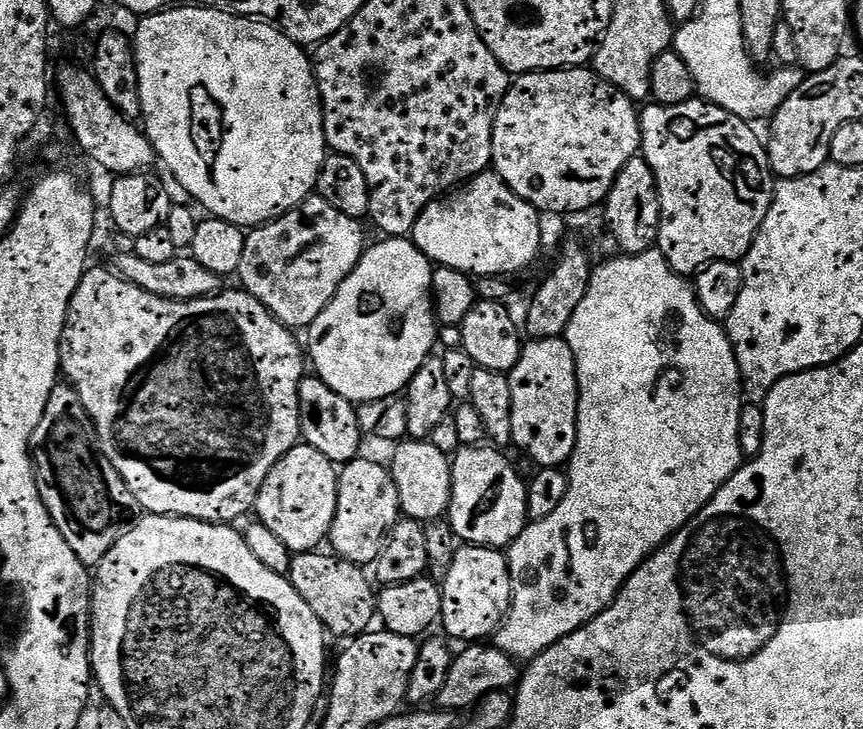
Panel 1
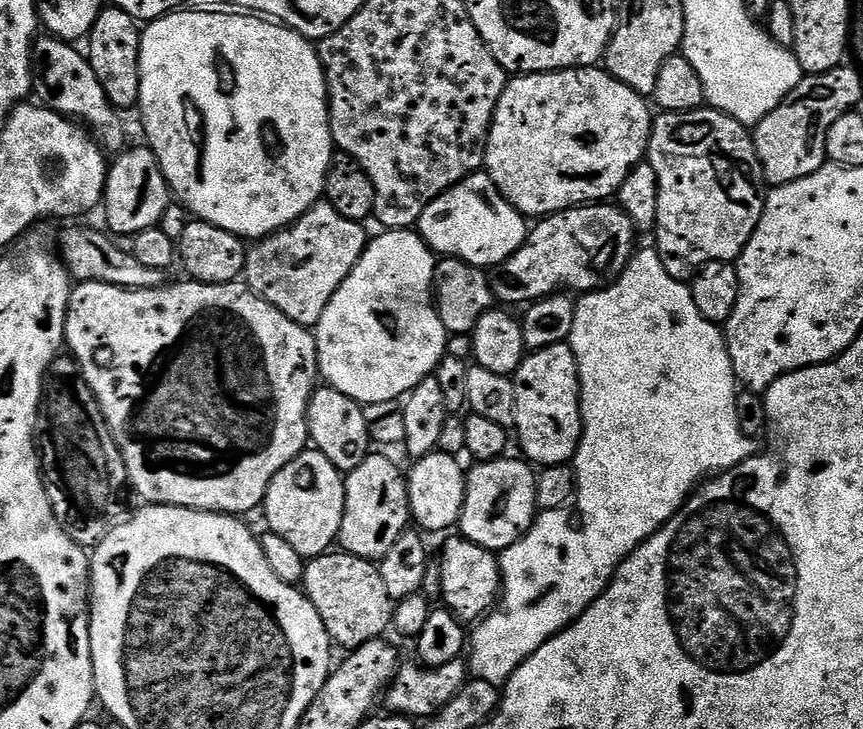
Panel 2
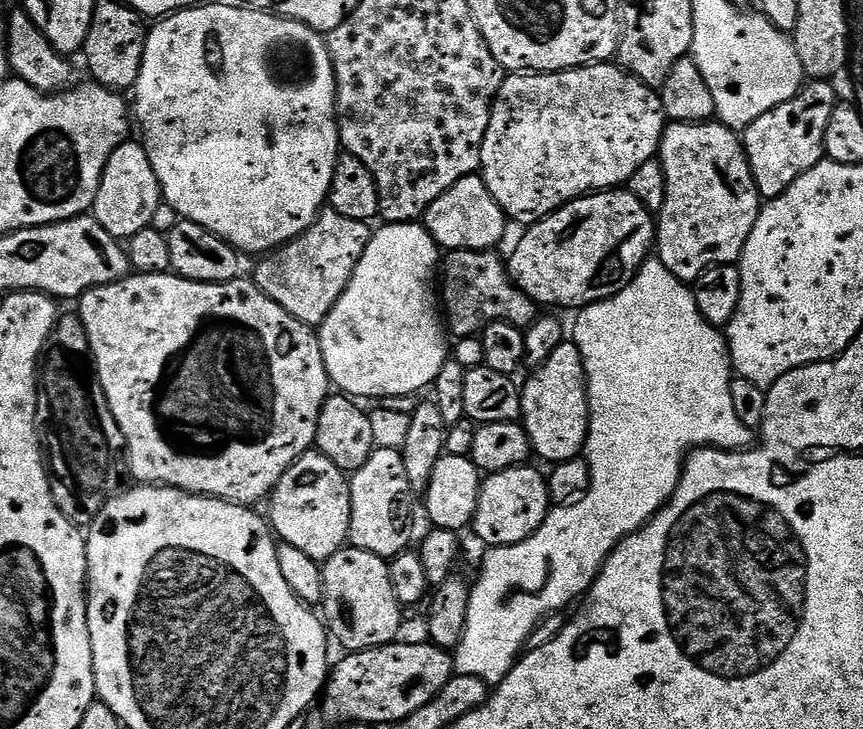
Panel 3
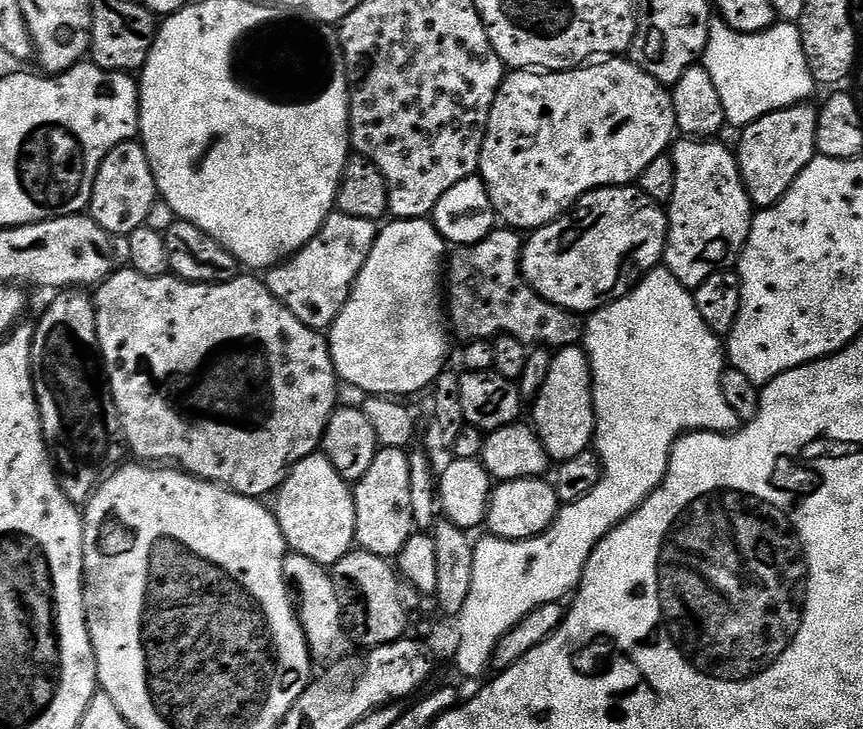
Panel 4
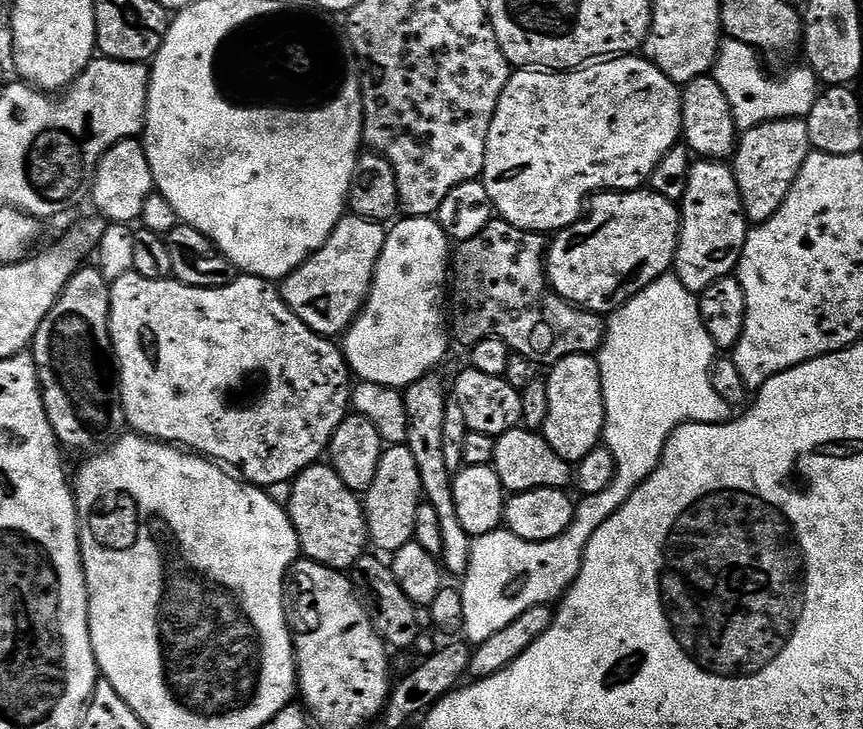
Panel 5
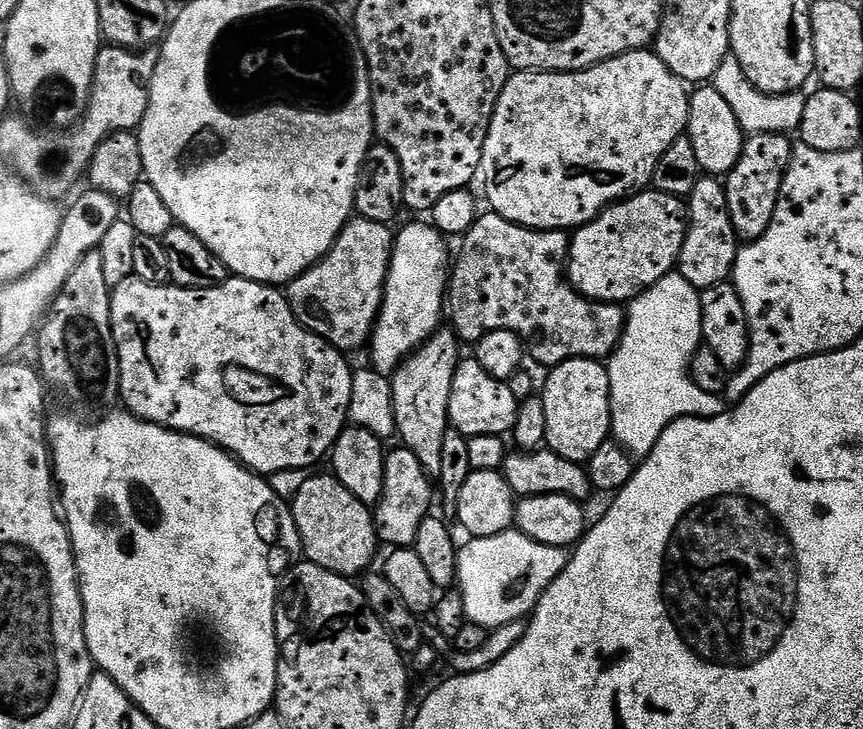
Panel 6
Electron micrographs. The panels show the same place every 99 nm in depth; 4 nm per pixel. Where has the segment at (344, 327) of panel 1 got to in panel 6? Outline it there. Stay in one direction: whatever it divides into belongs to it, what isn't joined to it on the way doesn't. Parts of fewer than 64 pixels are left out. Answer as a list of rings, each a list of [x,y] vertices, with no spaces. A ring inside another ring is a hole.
[[[415,220],[401,227],[392,242],[384,299],[370,333],[371,367],[385,374],[395,373],[401,360],[411,356],[433,332],[441,327],[446,312],[446,289],[450,275],[450,252],[445,237],[431,223]]]

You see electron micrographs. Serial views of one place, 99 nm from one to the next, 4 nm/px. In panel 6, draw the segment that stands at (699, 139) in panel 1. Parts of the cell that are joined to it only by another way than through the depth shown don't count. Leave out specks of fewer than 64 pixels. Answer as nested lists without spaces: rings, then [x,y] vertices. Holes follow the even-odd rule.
[[[701,178],[686,200],[688,232],[680,251],[678,271],[697,290],[725,283],[731,277],[738,251],[738,237],[727,208],[725,185],[716,178]]]

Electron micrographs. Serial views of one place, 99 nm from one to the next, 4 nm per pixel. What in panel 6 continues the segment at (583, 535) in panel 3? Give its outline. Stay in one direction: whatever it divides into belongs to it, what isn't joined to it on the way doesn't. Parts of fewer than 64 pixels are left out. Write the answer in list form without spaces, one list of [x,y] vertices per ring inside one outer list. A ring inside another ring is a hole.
[[[679,271],[667,272],[662,279],[644,289],[626,308],[624,333],[616,349],[607,357],[610,388],[610,410],[612,411],[611,435],[633,457],[646,458],[654,450],[662,430],[684,416],[701,416],[709,420],[722,414],[726,404],[720,396],[702,390],[692,381],[692,359],[704,338],[702,330],[702,306],[700,292]],[[509,530],[498,534],[497,536],[477,536],[467,541],[469,544],[459,549],[456,557],[456,579],[458,581],[458,591],[464,600],[464,615],[471,623],[476,624],[479,628],[485,630],[493,630],[504,624],[514,623],[516,620],[523,621],[535,609],[540,602],[540,595],[548,589],[550,582],[554,582],[554,578],[558,578],[558,574],[562,574],[562,570],[568,565],[569,553],[562,548],[554,546],[546,546],[542,542],[534,542],[526,534],[522,534],[519,530]]]

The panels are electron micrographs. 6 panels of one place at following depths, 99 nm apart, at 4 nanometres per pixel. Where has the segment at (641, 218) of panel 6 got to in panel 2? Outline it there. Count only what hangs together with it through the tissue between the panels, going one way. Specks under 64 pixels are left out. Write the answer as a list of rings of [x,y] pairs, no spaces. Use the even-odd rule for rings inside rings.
[[[612,202],[568,208],[537,224],[540,225],[529,231],[524,245],[513,256],[491,269],[492,295],[501,305],[527,305],[565,290],[572,294],[597,292],[623,274],[637,247],[636,225]]]

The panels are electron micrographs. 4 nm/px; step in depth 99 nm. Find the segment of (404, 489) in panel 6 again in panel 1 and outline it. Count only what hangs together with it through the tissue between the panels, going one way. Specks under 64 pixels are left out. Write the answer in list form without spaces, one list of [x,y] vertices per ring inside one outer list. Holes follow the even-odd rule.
[[[357,458],[343,465],[338,472],[336,513],[330,533],[331,551],[335,555],[361,566],[375,565],[382,554],[389,534],[402,513],[398,502],[396,483],[387,467],[372,460]]]

